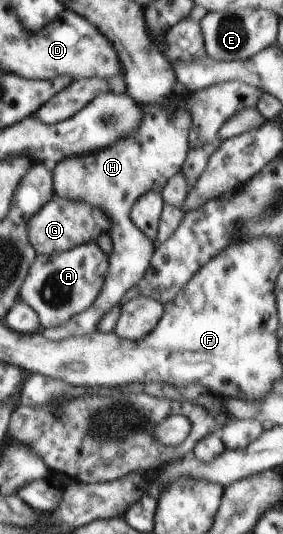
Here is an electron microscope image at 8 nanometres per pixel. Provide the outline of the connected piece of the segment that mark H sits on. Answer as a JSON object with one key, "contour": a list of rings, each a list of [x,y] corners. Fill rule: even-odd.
{"contour":[[[175,81],[174,90],[175,101],[170,101],[167,105],[150,103],[142,106],[142,119],[131,135],[118,139],[107,147],[60,159],[50,167],[51,176],[54,178],[51,184],[52,192],[57,197],[96,205],[101,214],[104,213],[109,218],[111,228],[106,233],[112,242],[112,252],[108,255],[109,268],[103,288],[95,302],[68,323],[55,328],[40,329],[44,339],[59,341],[66,337],[89,335],[98,331],[97,326],[102,315],[118,305],[120,298],[137,284],[144,271],[149,268],[155,243],[132,224],[129,212],[140,195],[148,191],[160,192],[167,180],[180,172],[186,158],[191,116],[185,102],[189,93],[178,81]]]}

